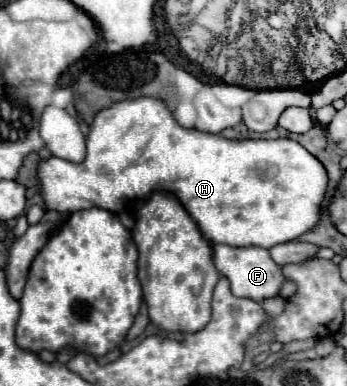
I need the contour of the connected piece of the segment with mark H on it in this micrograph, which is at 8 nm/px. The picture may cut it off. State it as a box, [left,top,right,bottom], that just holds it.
[36,97,328,249]

